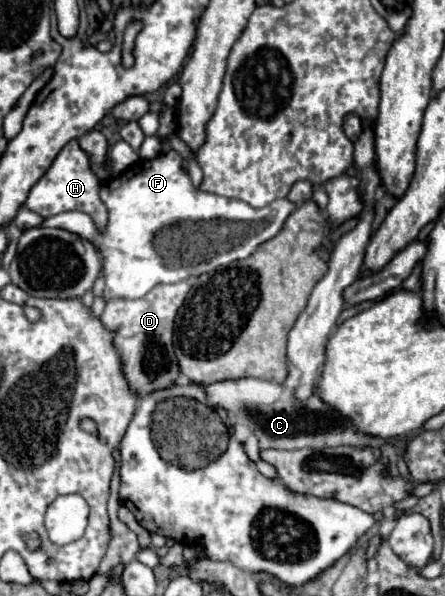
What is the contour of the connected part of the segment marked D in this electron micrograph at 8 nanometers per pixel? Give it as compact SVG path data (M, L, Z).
M182 281L174 285L156 285L142 299L106 303L100 321L108 331L114 333L114 347L122 363L122 373L128 381L130 391L136 397L146 397L154 391L168 389L176 385L176 379L180 377L172 333L174 333L176 313L182 307L188 291L190 291L188 283Z

